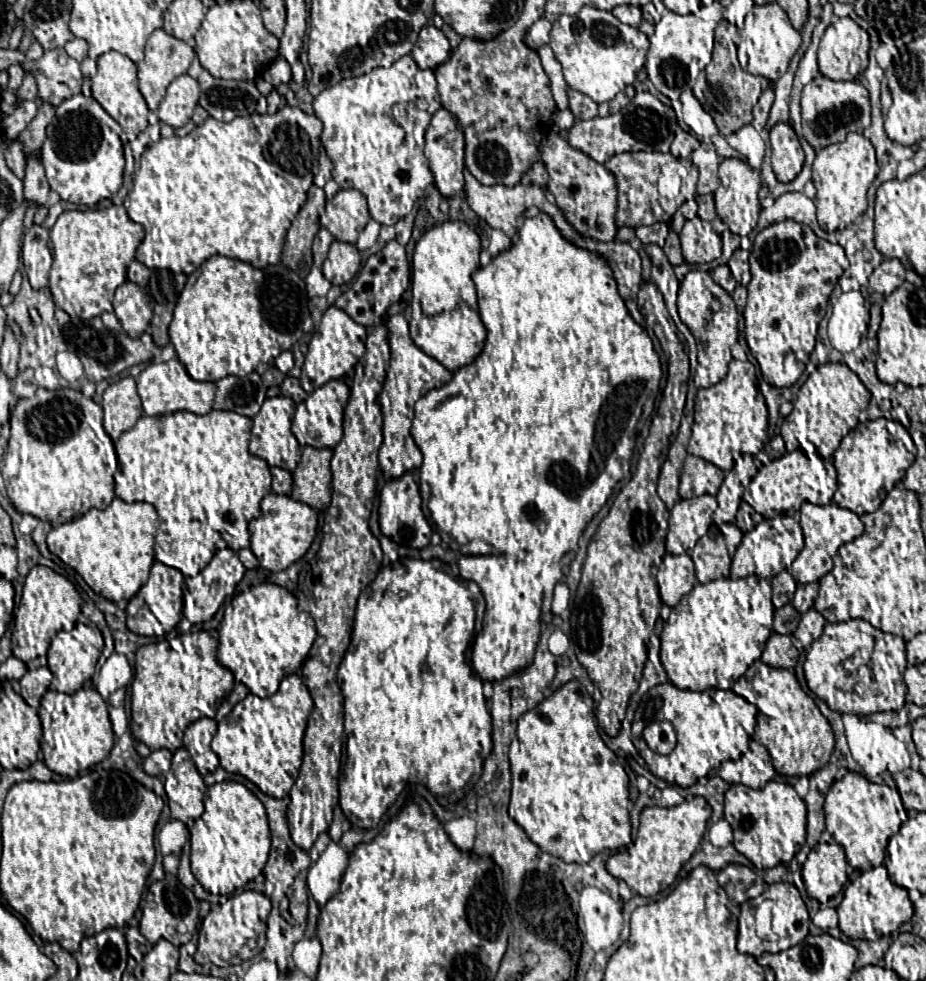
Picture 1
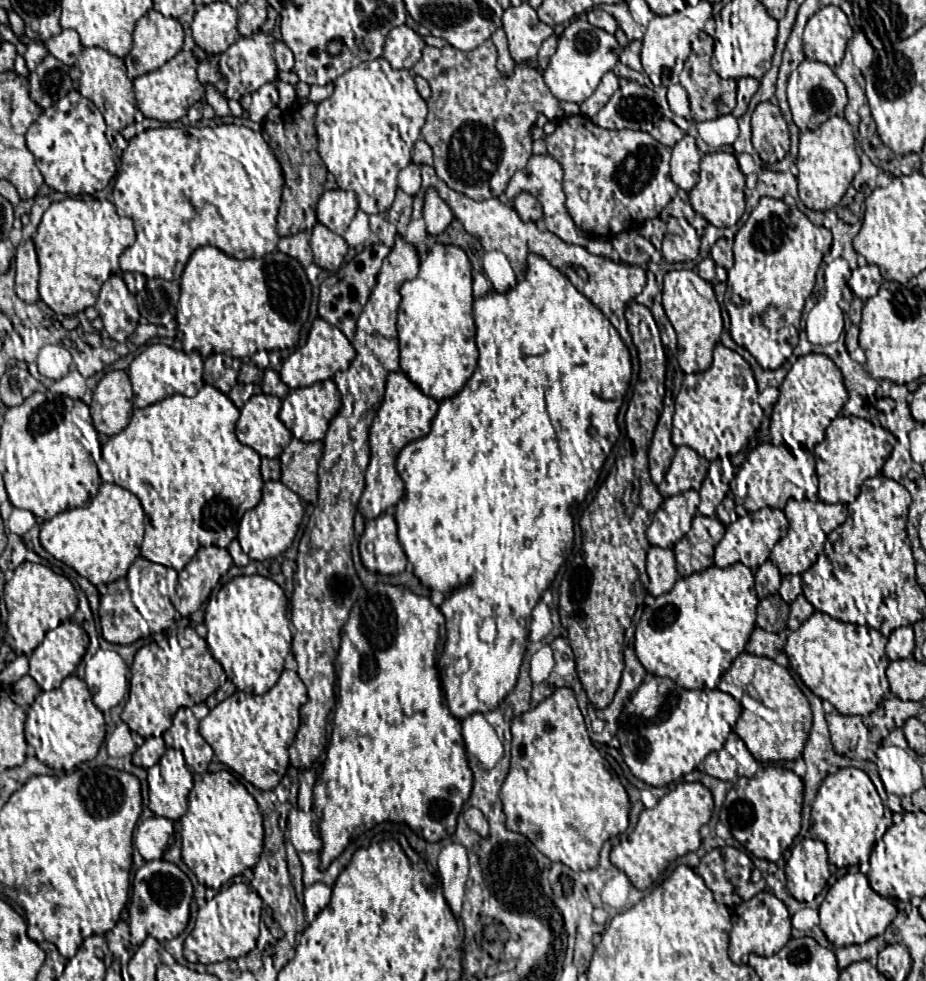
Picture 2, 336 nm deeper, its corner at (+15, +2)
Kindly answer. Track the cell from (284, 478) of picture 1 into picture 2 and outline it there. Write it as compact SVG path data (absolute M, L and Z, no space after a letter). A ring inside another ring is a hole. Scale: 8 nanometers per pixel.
M262 459L262 477L264 481L280 479L280 459Z

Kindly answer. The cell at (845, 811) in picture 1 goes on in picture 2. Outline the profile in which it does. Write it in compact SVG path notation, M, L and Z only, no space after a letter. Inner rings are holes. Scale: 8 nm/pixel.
M846 767L828 775L820 785L812 803L812 831L826 845L832 865L860 865L862 873L866 873L870 851L893 824L892 816L893 812L884 805L870 777L862 769Z

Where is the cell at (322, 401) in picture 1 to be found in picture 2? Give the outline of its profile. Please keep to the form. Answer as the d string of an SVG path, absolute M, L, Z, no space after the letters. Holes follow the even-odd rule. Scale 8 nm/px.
M328 379L328 381L320 381L310 387L300 387L300 389L294 389L292 393L288 393L288 397L282 401L280 419L292 431L292 435L296 439L320 441L320 439L324 439L328 425L330 425L332 417L338 413L338 409L340 409L340 391L338 391L336 383L332 379Z

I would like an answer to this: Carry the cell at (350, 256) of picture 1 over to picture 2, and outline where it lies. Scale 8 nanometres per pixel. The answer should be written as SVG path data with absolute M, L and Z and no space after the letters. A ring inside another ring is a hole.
M316 223L310 247L314 251L314 263L326 271L336 271L348 253L346 241L328 227L324 227L322 223Z

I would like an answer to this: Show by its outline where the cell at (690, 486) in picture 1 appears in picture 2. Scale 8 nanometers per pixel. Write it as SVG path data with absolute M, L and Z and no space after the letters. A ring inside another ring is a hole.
M678 447L676 455L672 459L672 465L664 479L664 495L678 495L688 489L700 489L706 473L708 473L710 461L700 457L690 447Z

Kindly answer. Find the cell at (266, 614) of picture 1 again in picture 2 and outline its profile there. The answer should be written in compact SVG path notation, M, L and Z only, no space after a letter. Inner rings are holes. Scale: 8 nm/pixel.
M262 575L234 577L218 591L216 599L209 599L204 625L208 629L206 642L212 657L224 667L228 679L240 691L262 695L274 687L292 647L288 601L278 583Z

